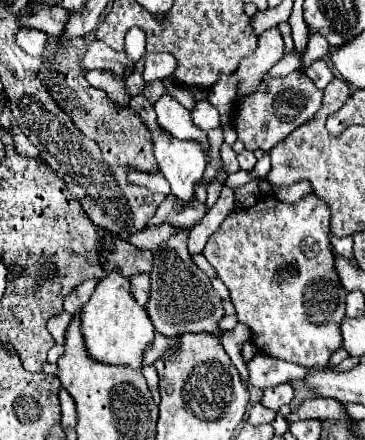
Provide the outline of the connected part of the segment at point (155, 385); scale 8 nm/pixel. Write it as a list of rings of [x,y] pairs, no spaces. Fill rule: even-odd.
[[[149,365],[149,367],[143,371],[143,375],[145,375],[145,379],[147,379],[147,385],[149,385],[151,393],[153,393],[153,399],[155,399],[155,403],[159,405],[159,401],[161,401],[161,397],[159,397],[159,375],[157,375],[155,367],[153,367],[153,365]]]

